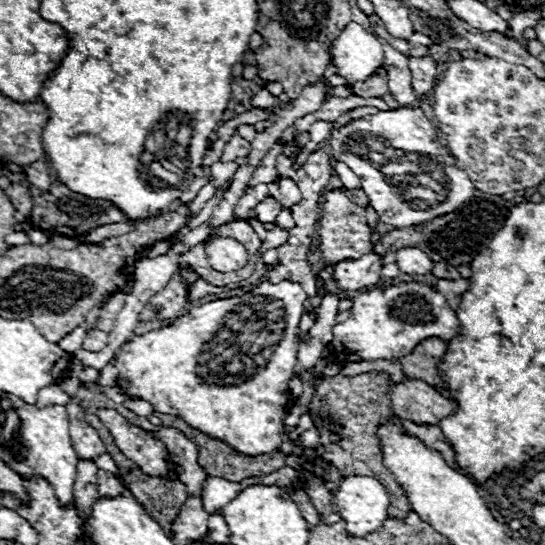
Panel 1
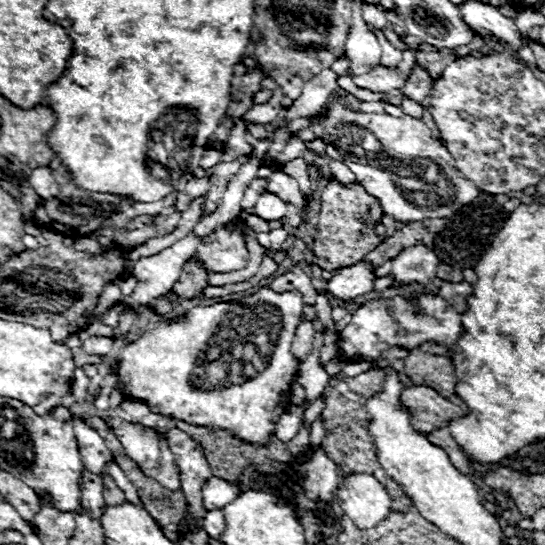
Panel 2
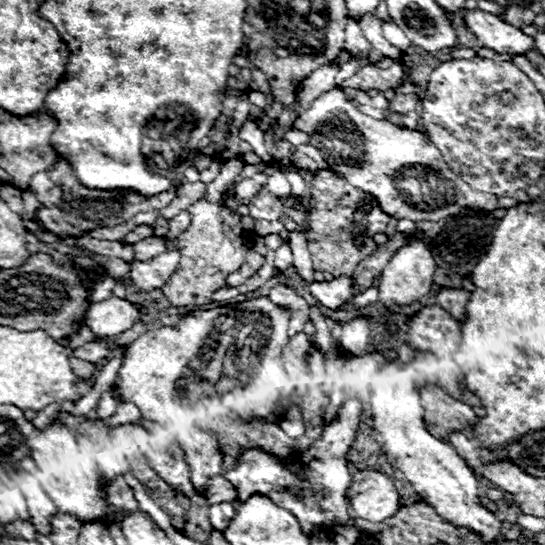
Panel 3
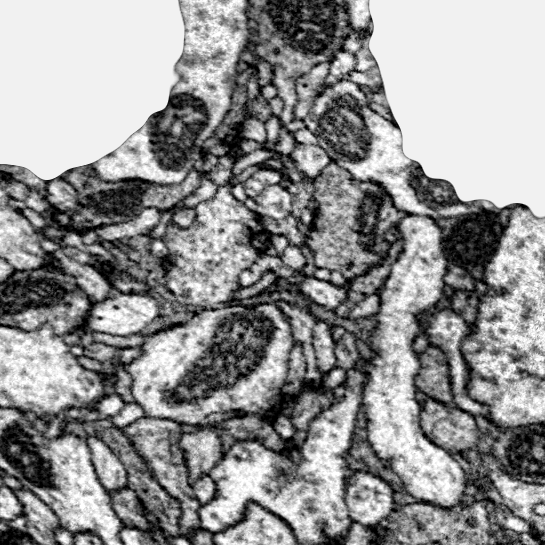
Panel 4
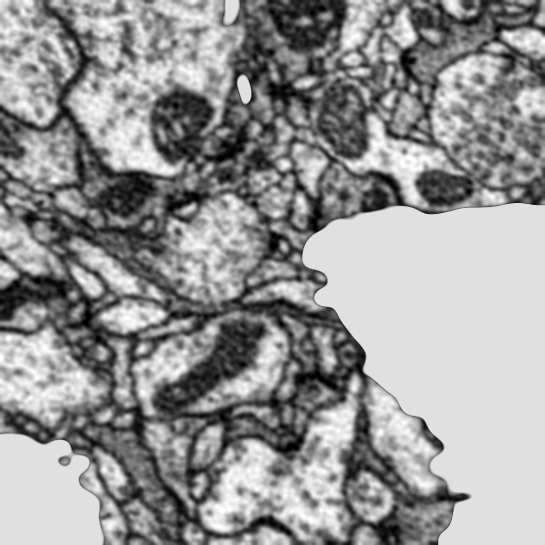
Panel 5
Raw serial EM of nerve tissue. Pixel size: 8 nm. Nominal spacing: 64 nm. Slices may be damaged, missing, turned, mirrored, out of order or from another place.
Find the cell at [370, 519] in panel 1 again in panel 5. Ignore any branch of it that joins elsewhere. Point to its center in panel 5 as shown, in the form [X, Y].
[373, 501]

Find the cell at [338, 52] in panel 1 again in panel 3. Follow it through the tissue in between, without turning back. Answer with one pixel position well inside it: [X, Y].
[357, 46]

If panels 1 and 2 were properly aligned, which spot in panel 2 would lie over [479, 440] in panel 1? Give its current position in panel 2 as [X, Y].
[479, 440]

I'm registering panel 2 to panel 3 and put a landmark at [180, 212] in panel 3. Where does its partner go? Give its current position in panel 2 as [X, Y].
[187, 210]

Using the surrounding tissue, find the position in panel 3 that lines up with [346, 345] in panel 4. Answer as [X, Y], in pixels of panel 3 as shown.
[339, 348]

